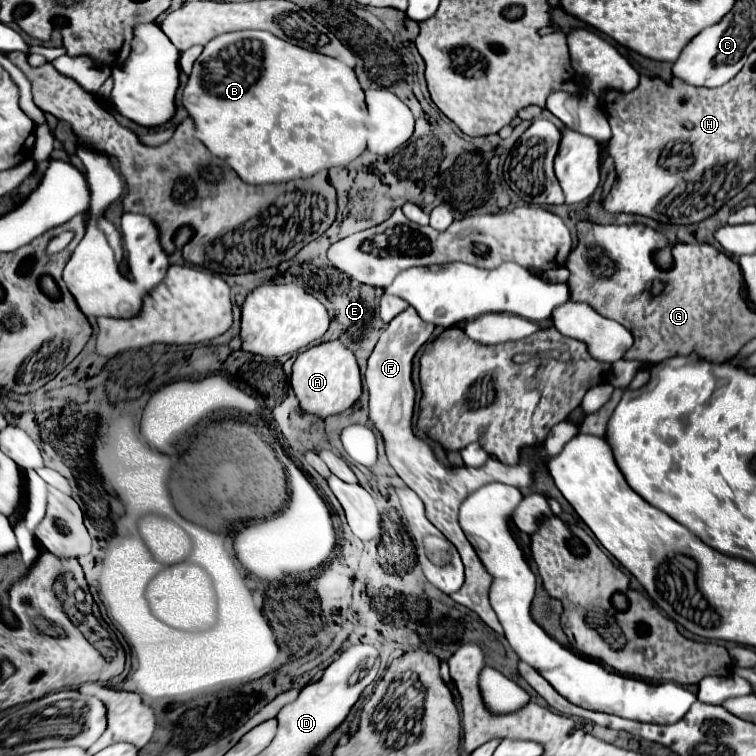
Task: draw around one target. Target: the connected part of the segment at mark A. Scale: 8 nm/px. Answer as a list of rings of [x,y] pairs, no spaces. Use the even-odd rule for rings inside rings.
[[[339,340],[313,346],[297,356],[291,374],[291,386],[305,412],[319,418],[341,414],[351,408],[361,396],[361,372],[355,354]]]

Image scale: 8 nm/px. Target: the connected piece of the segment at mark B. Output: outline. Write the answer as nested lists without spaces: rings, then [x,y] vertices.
[[[245,30],[245,32],[229,32],[213,38],[197,58],[193,72],[189,76],[189,82],[183,92],[183,106],[195,120],[195,134],[197,138],[221,160],[225,160],[230,168],[233,168],[239,178],[247,184],[273,184],[273,182],[289,182],[295,178],[309,178],[317,174],[319,170],[327,170],[333,166],[347,166],[353,162],[363,150],[367,148],[367,138],[365,138],[365,118],[367,118],[367,106],[365,106],[365,94],[363,88],[357,80],[355,66],[347,66],[341,60],[335,60],[331,56],[323,56],[319,52],[311,52],[305,48],[299,48],[291,42],[279,40],[277,36],[263,32],[263,30]]]

